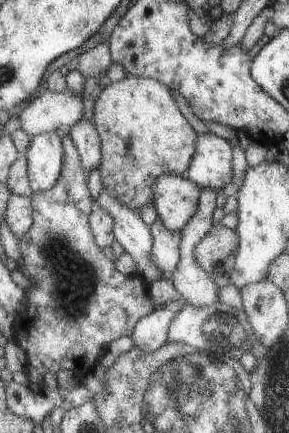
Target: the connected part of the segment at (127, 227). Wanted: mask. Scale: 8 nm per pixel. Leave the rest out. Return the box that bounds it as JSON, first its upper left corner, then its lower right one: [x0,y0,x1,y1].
[96,188,164,285]

